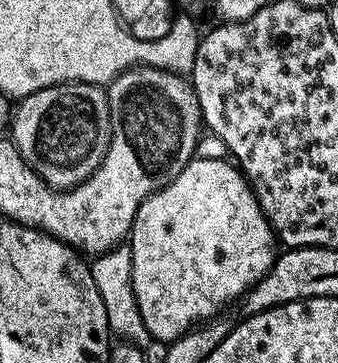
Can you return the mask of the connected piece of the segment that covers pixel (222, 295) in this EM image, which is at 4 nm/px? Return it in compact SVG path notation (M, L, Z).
M193 157L186 165L186 169L182 169L182 173L178 173L178 177L174 177L161 191L156 191L150 197L146 197L146 201L142 201L142 205L136 210L136 216L132 222L130 232L132 285L134 297L137 301L138 313L141 314L141 319L144 322L149 336L151 336L153 340L160 340L169 345L172 344L179 335L185 335L186 332L192 330L193 327L213 317L219 316L221 312L225 310L223 307L226 306L231 299L235 299L236 301L247 294L247 292L255 286L256 282L267 274L272 267L273 260L276 259L278 255L278 247L274 242L272 226L266 221L266 217L254 197L252 188L249 187L248 180L244 178L244 173L240 170L239 166L233 165L227 158L224 158L225 160L200 158L201 157Z

